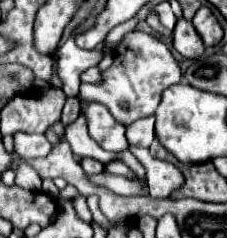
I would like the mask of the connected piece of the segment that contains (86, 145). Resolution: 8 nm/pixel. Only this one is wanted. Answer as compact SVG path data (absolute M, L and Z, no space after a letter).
M79 115L71 125L65 127L65 139L71 143L75 157L93 157L101 163L109 163L111 159L115 159L115 153L107 153L91 139L87 131L87 119L83 115Z

